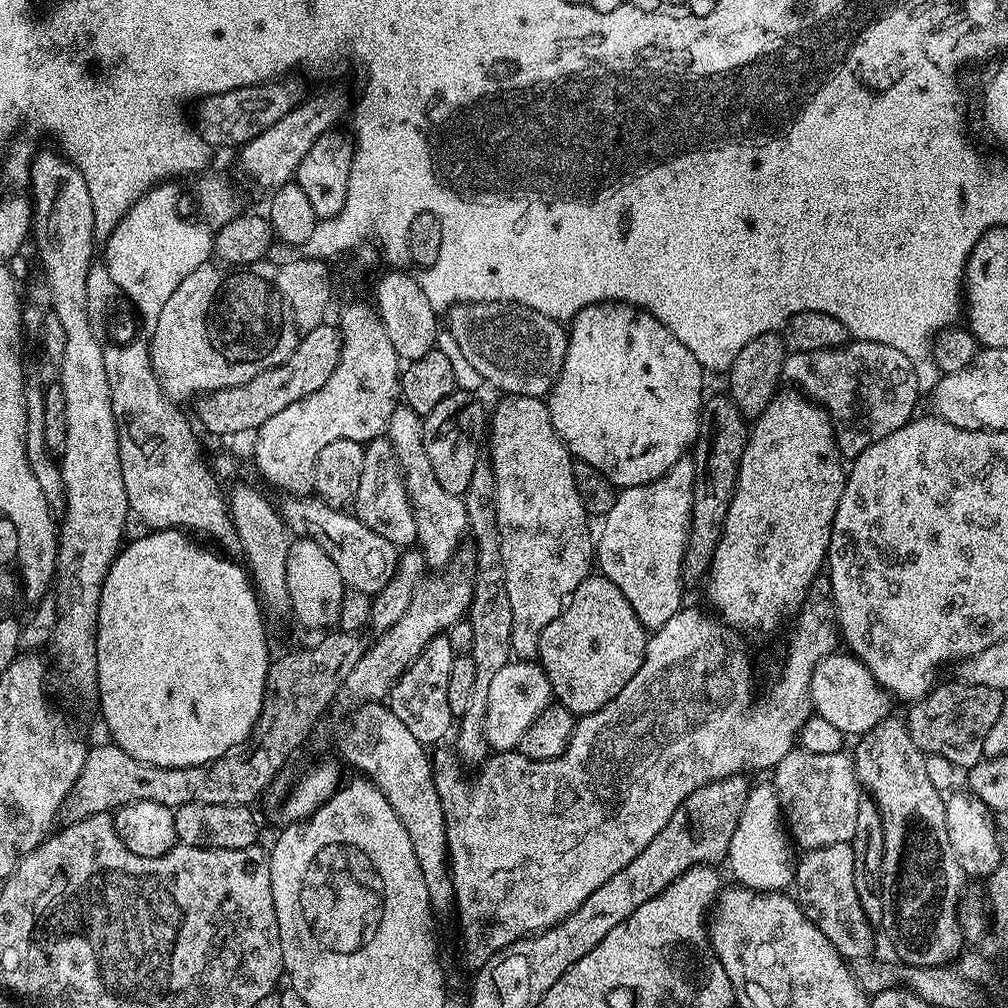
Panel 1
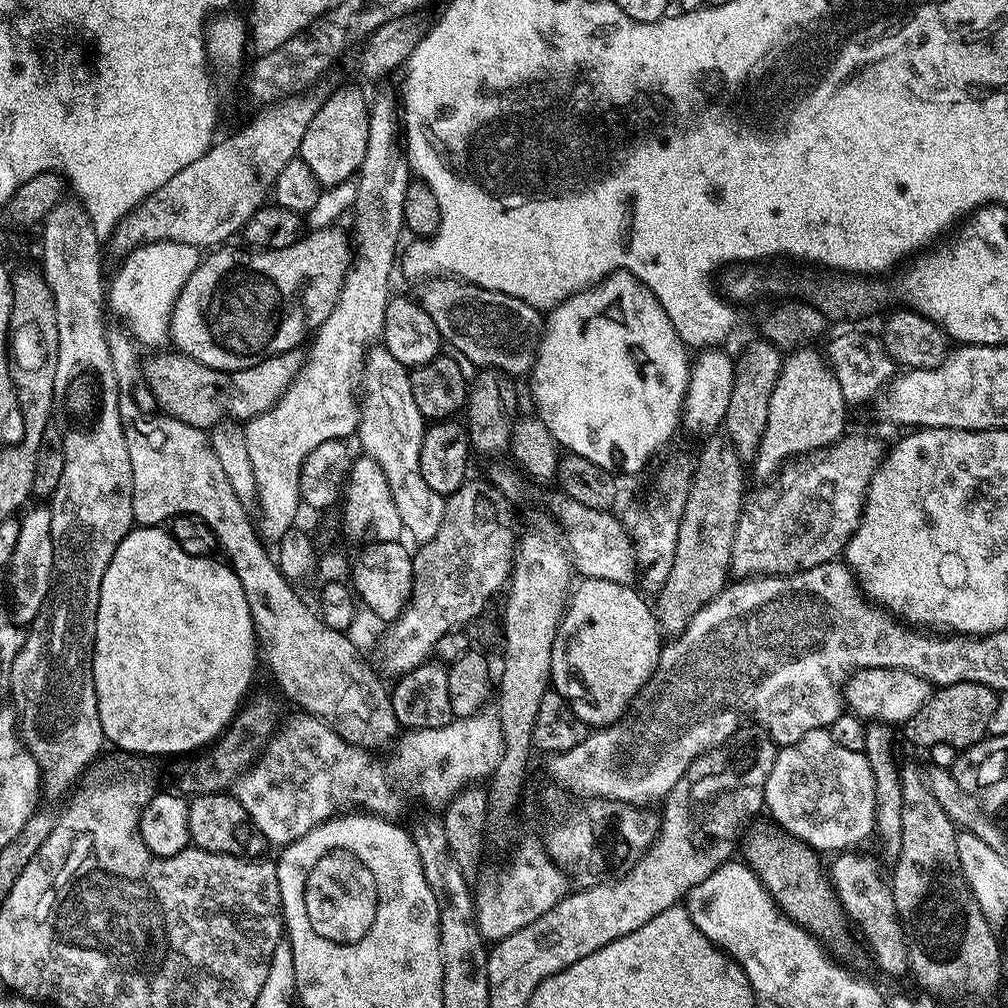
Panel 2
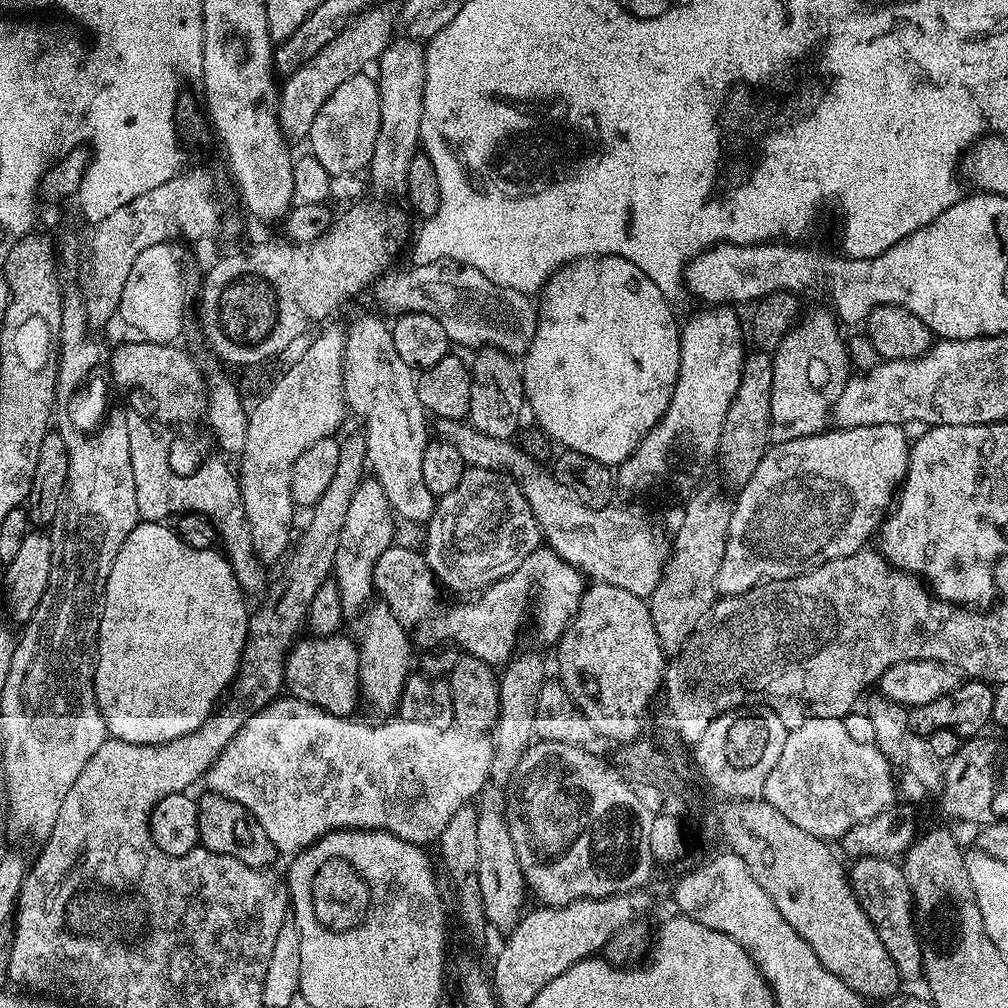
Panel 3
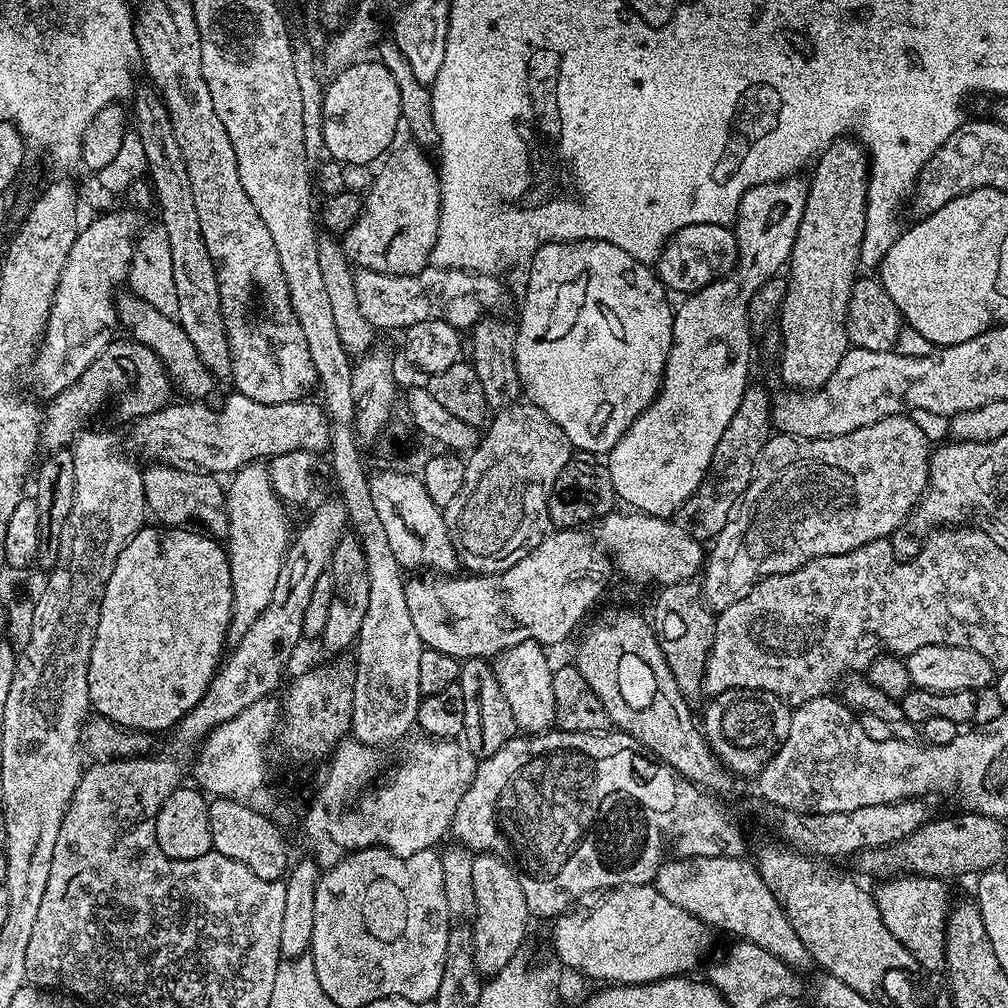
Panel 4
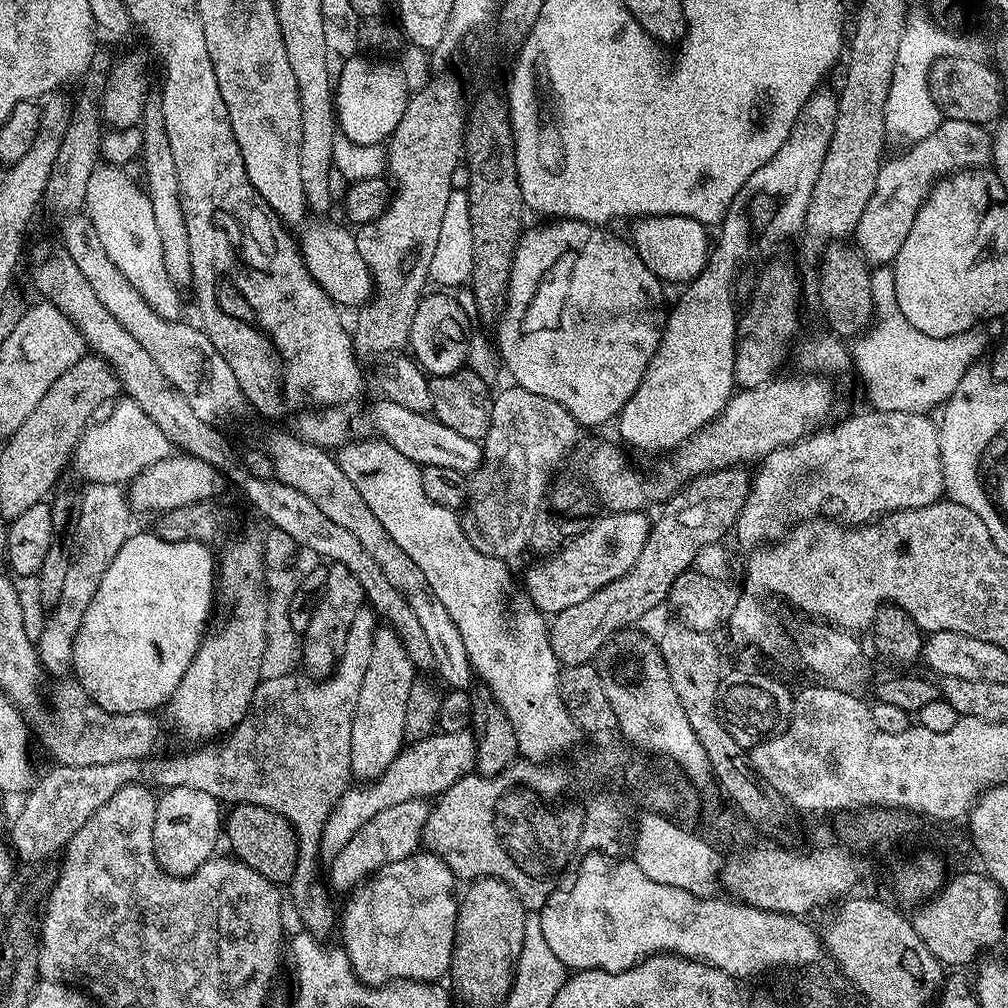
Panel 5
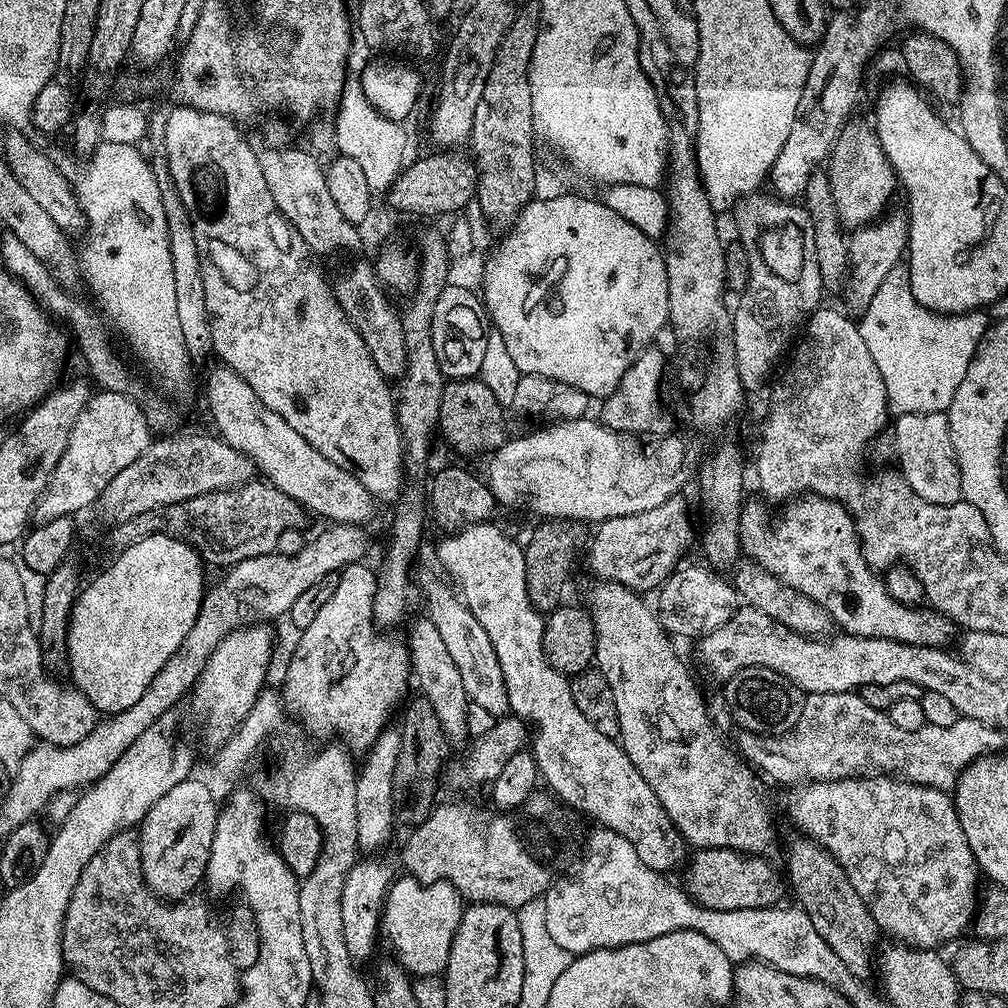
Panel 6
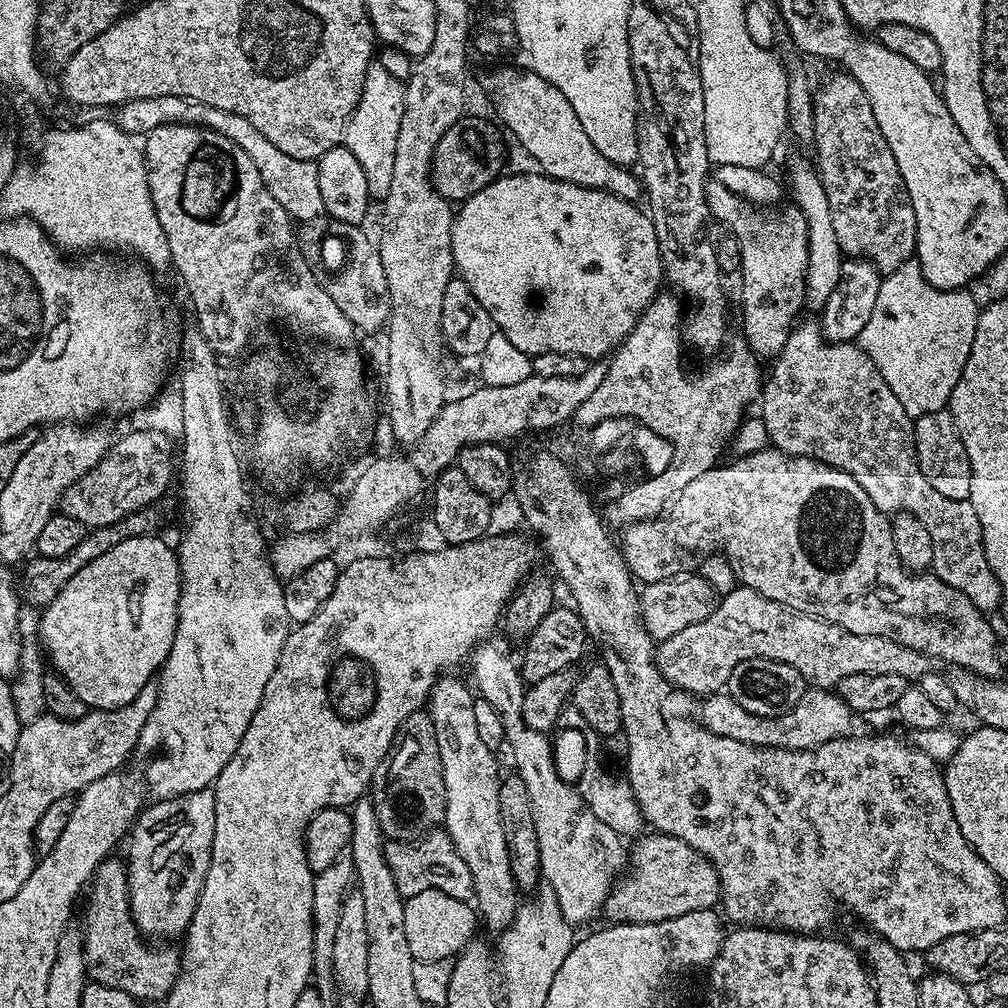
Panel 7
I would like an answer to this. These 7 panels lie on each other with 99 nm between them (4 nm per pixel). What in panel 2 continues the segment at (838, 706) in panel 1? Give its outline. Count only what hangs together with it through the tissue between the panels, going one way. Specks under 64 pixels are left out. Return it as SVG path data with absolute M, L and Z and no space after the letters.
M858 668L847 677L842 688L842 700L847 711L865 722L902 726L930 695L930 685L918 674L901 668Z

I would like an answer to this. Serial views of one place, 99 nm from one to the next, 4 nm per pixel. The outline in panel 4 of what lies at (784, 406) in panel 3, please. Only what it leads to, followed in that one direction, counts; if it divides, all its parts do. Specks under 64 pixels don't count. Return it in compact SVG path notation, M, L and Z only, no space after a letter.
M855 139L835 140L820 153L811 169L812 181L807 181L808 197L802 210L802 222L794 238L792 258L786 265L786 298L780 307L780 376L792 390L815 390L828 381L838 368L838 362L848 353L846 314L852 283L858 278L862 238L866 230L866 202L870 161L865 149Z

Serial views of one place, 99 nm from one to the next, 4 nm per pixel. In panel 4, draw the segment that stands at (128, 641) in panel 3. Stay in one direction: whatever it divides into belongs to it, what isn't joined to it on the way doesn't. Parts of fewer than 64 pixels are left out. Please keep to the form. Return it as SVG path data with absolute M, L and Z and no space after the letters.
M145 526L128 541L116 560L114 570L104 587L104 597L98 618L98 630L94 638L94 646L90 650L90 666L88 667L88 703L95 715L105 716L120 728L130 728L134 732L153 734L175 729L193 706L204 697L210 686L216 669L222 663L220 643L226 640L226 625L232 611L232 583L230 582L230 566L228 553L223 543L217 542L211 535L200 532L187 532L181 526Z

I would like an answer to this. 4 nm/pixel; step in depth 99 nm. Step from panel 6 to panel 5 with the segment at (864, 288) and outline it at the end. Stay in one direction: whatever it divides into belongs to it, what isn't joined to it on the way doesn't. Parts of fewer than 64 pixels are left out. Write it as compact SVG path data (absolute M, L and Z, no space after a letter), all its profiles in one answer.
M941 119L938 130L926 138L915 141L909 152L901 156L885 159L878 170L878 182L874 182L874 194L866 204L866 211L856 227L854 237L855 247L869 265L891 265L896 259L898 250L902 250L902 242L910 238L910 226L914 226L914 218L918 218L920 207L926 197L932 193L933 184L949 177L954 172L965 170L980 170L992 163L992 136L989 129L974 122L958 122L957 120Z

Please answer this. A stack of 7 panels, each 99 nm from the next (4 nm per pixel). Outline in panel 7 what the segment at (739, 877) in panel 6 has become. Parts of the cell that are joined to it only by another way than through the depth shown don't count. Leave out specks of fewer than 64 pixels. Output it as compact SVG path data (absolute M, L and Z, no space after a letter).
M653 831L652 836L641 835L631 845L630 855L626 864L633 872L621 875L612 886L612 892L606 898L602 909L602 916L605 921L614 924L645 924L646 922L662 922L670 918L678 918L687 912L694 910L706 910L716 908L720 904L720 879L714 870L714 866L705 856L698 854L694 846L686 846L682 838L665 836L662 832Z

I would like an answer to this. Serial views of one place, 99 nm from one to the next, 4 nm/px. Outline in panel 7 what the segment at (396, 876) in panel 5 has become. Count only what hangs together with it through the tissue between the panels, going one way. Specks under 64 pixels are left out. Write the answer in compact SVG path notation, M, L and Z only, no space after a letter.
M422 890L404 901L406 939L414 960L433 962L440 959L452 960L464 951L468 941L477 935L478 916L467 900L450 898L442 890Z

